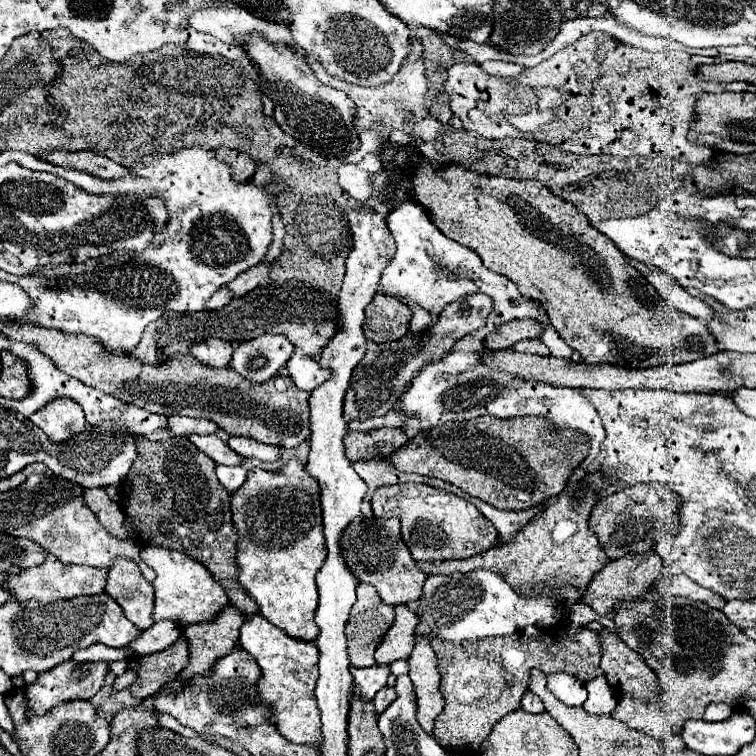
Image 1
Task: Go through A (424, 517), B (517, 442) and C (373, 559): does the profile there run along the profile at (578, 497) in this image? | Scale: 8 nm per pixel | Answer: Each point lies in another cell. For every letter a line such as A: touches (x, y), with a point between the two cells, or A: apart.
A: touches (459, 558)
B: touches (556, 495)
C: touches (420, 569)

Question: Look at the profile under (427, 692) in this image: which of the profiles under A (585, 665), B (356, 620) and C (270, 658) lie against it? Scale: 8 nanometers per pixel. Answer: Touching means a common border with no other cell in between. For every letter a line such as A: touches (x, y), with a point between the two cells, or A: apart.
A: touches (438, 685)
B: apart
C: apart

